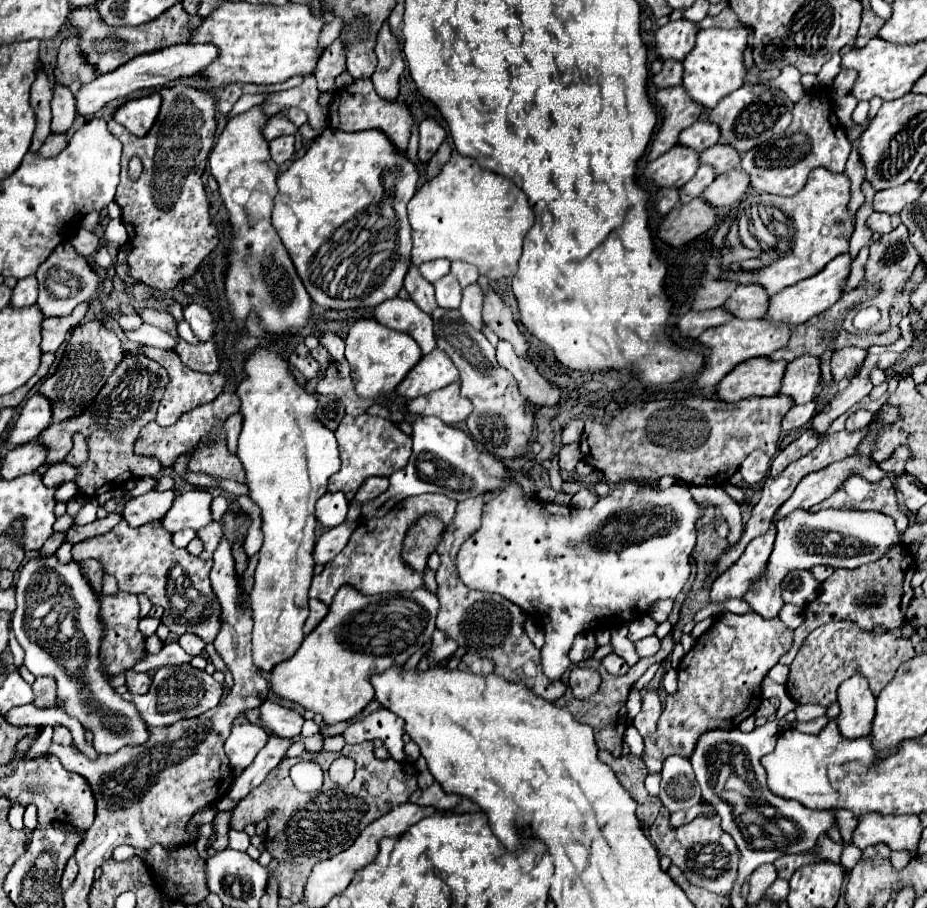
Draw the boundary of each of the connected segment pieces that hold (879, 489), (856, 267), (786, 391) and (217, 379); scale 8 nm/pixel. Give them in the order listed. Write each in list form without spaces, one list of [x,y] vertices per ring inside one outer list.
[[[850,475],[836,493],[832,493],[822,503],[814,505],[810,511],[816,513],[820,509],[860,509],[860,511],[880,511],[890,515],[896,521],[898,529],[908,529],[908,517],[900,511],[894,487],[890,477],[880,479],[878,483],[870,483],[860,475]]]
[[[863,247],[856,259],[854,260],[851,272],[847,281],[850,289],[856,288],[864,278],[864,265],[869,257],[869,247]]]
[[[800,357],[800,361],[792,361],[786,365],[786,373],[778,395],[792,397],[794,405],[808,403],[818,385],[818,379],[820,379],[820,359]]]
[[[138,347],[136,351],[132,351],[132,355],[146,355],[148,359],[154,359],[156,363],[160,363],[166,371],[168,371],[168,385],[166,385],[166,391],[160,399],[160,405],[158,405],[158,413],[156,413],[156,423],[160,427],[168,427],[168,425],[174,425],[184,413],[192,411],[194,407],[200,407],[204,403],[210,403],[214,401],[222,391],[224,391],[224,383],[226,383],[226,377],[222,373],[198,373],[198,371],[192,371],[188,369],[186,365],[182,365],[180,357],[176,351],[164,351],[164,349],[154,349],[154,347]]]

